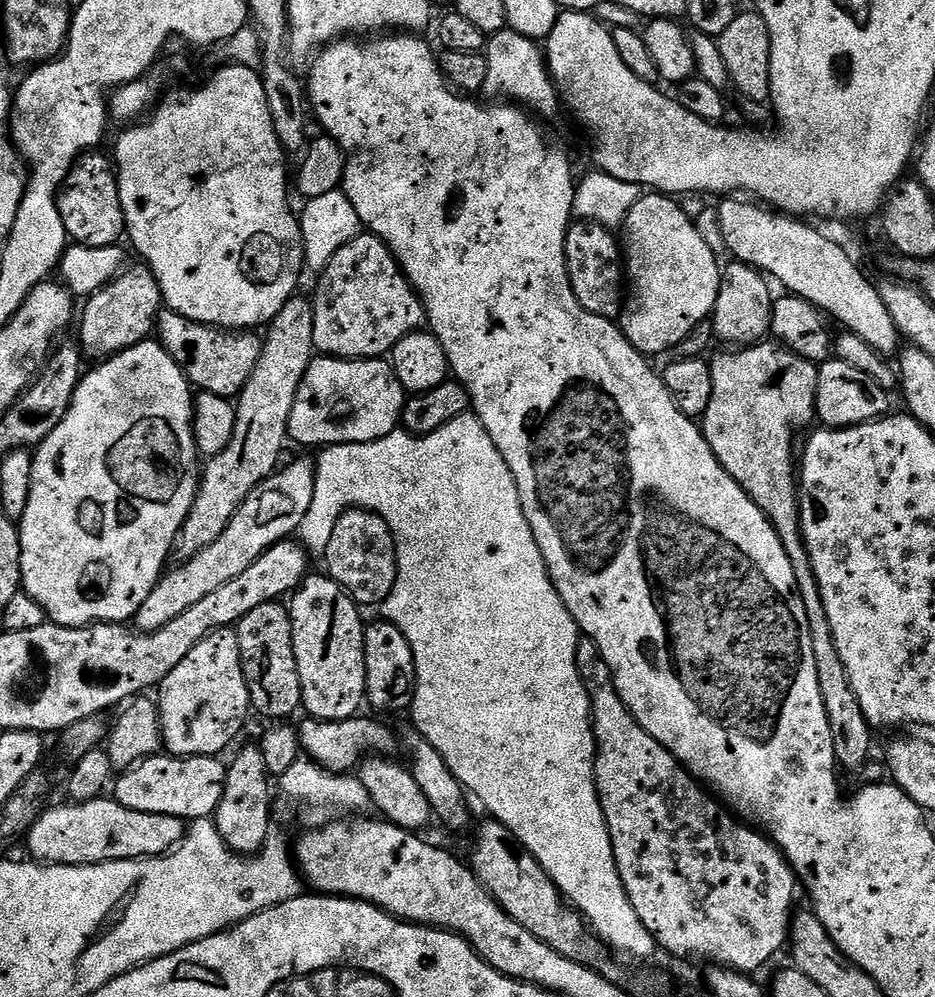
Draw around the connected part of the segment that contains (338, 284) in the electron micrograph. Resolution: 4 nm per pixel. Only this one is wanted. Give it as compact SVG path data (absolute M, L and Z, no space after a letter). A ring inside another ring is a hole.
M361 234L348 242L333 256L319 273L316 296L312 300L314 310L314 346L322 356L337 356L339 360L374 360L384 358L404 336L421 331L425 327L424 304L408 277L400 268L394 254L378 237Z

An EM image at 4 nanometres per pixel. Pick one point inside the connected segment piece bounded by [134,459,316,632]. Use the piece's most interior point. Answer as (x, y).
(273, 512)

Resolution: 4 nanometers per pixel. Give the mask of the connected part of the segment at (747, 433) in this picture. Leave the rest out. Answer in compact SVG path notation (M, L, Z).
M768 343L749 344L739 350L724 350L721 356L711 357L714 394L710 394L710 406L702 417L702 431L710 450L714 450L726 474L730 474L730 478L734 478L734 482L738 482L738 486L746 490L746 494L755 502L758 510L766 514L794 566L796 585L800 588L800 597L806 606L806 622L810 622L814 666L818 666L818 690L822 690L822 702L826 706L826 718L830 722L830 734L834 738L836 762L841 769L860 768L872 752L874 729L866 722L862 706L858 706L858 698L850 686L850 678L846 678L846 666L842 666L842 658L838 658L834 634L830 634L830 618L826 618L826 606L822 606L820 587L808 557L808 548L804 545L804 531L800 528L798 456L795 451L792 453L792 439L796 436L796 428L806 427L816 416L816 391L820 370L813 361L802 358L783 344Z

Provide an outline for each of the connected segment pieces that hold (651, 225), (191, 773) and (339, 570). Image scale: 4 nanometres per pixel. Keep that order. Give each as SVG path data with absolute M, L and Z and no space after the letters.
M650 194L625 213L624 257L630 295L625 299L619 326L624 337L645 357L673 348L694 326L709 319L718 298L720 262L694 220L670 198Z
M151 756L119 773L114 799L130 810L142 810L146 814L166 814L185 822L207 820L222 802L228 773L222 761L214 756Z
M349 508L338 518L334 534L322 557L327 575L343 586L344 591L356 601L357 605L383 605L384 599L394 590L398 574L396 565L396 543L390 526L376 512L367 508Z

